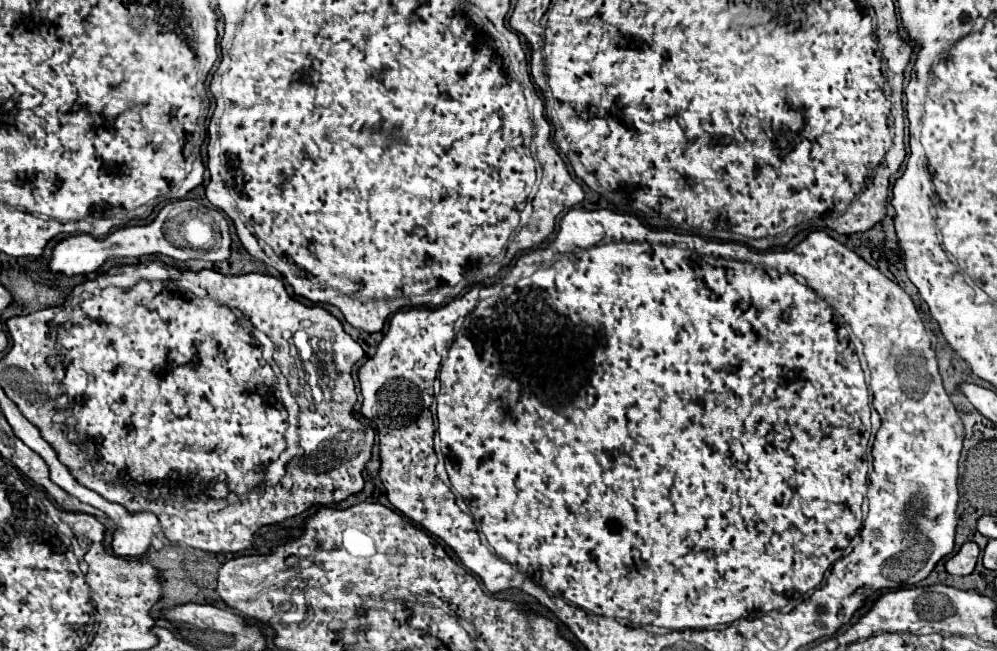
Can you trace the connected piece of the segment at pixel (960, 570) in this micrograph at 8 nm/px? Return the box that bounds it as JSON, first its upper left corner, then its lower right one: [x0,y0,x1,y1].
[946,542,978,576]

